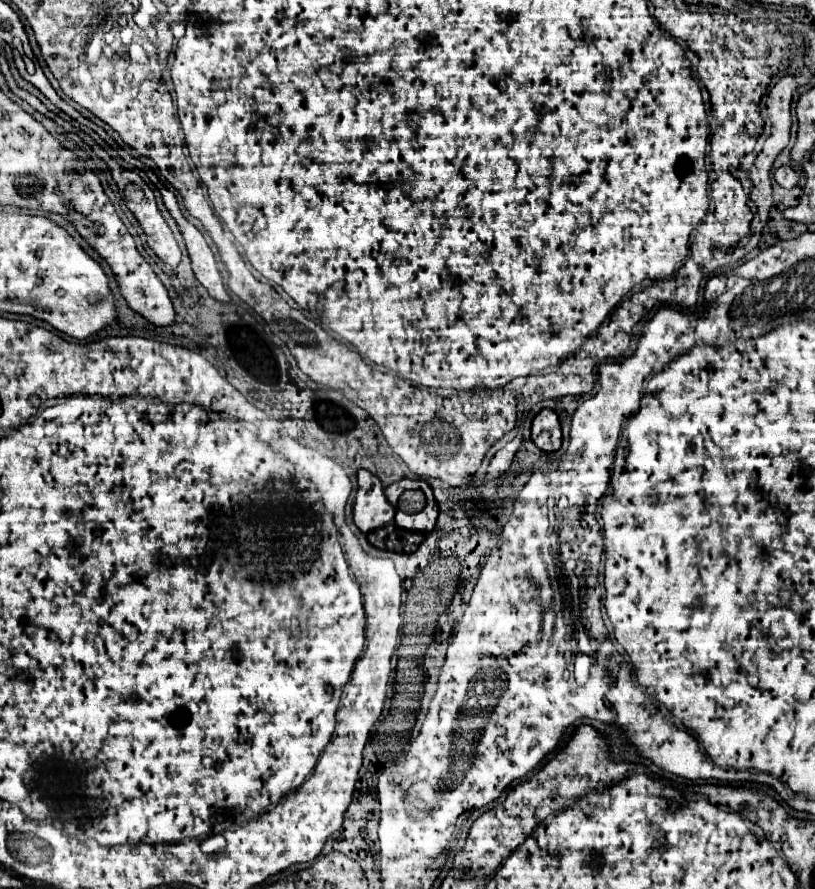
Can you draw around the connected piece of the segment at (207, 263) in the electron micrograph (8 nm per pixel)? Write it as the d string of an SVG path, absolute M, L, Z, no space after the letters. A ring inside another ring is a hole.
M158 183L158 189L162 193L166 209L174 217L174 221L176 221L176 225L178 225L182 237L184 237L184 243L186 243L186 249L188 249L188 255L190 255L190 261L192 261L192 271L194 271L196 279L206 287L210 297L214 297L216 301L228 303L230 295L226 293L226 287L222 285L222 277L220 277L220 271L216 267L214 253L210 251L204 235L192 223L188 223L184 219L174 193L168 191L162 183Z

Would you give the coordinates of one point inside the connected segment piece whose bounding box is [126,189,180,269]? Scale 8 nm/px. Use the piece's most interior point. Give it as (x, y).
(159, 237)

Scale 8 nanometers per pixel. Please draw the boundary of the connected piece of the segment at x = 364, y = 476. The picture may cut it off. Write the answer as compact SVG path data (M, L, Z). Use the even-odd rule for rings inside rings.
M366 469L358 471L358 493L354 503L354 523L362 533L388 525L396 509L386 501L384 487L376 475Z

